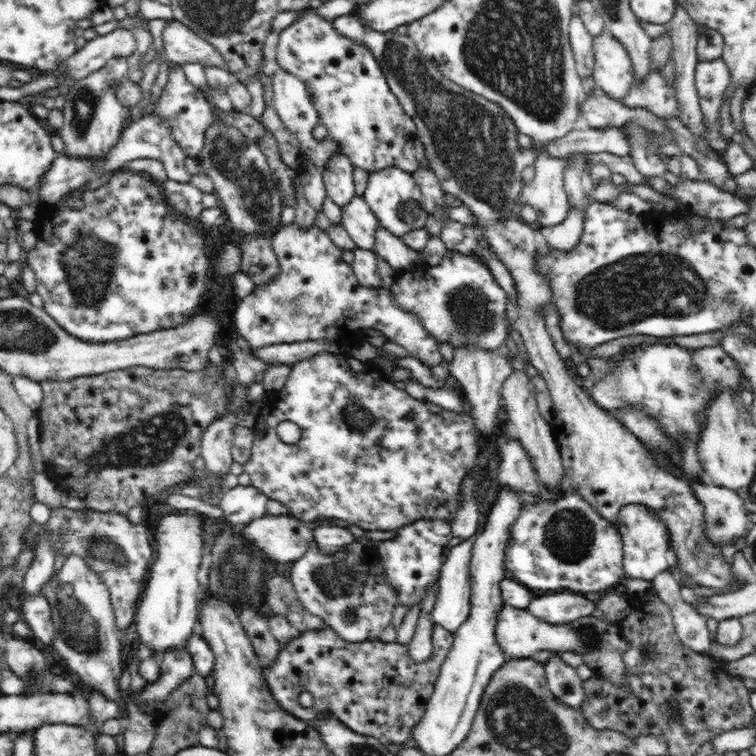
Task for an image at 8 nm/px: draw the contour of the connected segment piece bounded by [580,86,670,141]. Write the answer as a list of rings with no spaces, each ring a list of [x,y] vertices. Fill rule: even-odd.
[[[596,86],[596,90],[590,96],[583,96],[580,102],[580,114],[588,121],[592,128],[606,130],[612,126],[623,126],[627,122],[638,123],[651,132],[663,135],[668,141],[670,131],[666,123],[647,109],[640,107],[630,108],[622,102],[606,96]]]

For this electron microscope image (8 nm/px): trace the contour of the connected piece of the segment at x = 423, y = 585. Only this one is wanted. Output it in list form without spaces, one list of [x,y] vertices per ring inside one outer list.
[[[420,519],[396,529],[393,538],[376,543],[380,565],[388,583],[394,585],[398,604],[410,609],[415,603],[421,602],[427,588],[439,580],[439,570],[445,561],[448,548],[445,544],[452,538],[450,521],[442,519]]]

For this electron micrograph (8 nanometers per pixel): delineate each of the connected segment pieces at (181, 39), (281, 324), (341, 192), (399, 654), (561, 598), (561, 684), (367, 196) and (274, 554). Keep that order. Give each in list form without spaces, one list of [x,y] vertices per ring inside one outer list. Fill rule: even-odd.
[[[172,18],[161,33],[162,46],[168,60],[182,65],[187,62],[199,62],[202,66],[217,66],[228,70],[224,57],[210,41],[198,36],[180,21]]]
[[[296,223],[288,226],[280,225],[278,232],[272,234],[271,243],[279,262],[278,274],[272,277],[270,284],[256,285],[252,294],[242,299],[231,315],[236,334],[248,340],[251,349],[269,344],[290,344],[304,340],[337,342],[343,336],[350,336],[354,332],[370,328],[378,330],[387,340],[392,340],[406,348],[408,353],[412,353],[412,358],[416,358],[426,367],[436,367],[443,360],[438,351],[438,341],[426,331],[418,315],[395,306],[392,294],[386,288],[361,286],[351,264],[342,259],[342,249],[334,245],[327,232],[320,230],[315,223],[308,230],[303,230]]]
[[[338,149],[321,172],[327,196],[342,208],[355,196],[353,172],[355,167],[343,150]]]
[[[434,624],[434,650],[429,660],[418,664],[410,658],[409,644],[379,639],[347,642],[326,625],[322,630],[299,633],[298,638],[281,648],[274,664],[263,673],[274,699],[287,713],[302,721],[330,717],[358,734],[373,736],[383,745],[404,743],[424,717],[440,670],[452,649],[453,639],[453,633]],[[302,692],[309,692],[314,697],[314,706],[303,708],[299,704]]]
[[[550,594],[538,596],[528,604],[527,610],[544,622],[561,625],[591,616],[597,604],[578,594]]]
[[[557,654],[544,664],[544,668],[547,684],[554,697],[567,707],[579,709],[584,703],[585,693],[577,668],[565,664]]]
[[[386,168],[370,173],[362,198],[370,205],[380,227],[400,238],[412,230],[423,229],[430,216],[423,207],[424,198],[414,178],[400,168]]]
[[[291,513],[278,516],[266,514],[258,520],[251,520],[244,528],[244,534],[272,560],[284,563],[298,560],[313,539],[313,530],[308,527],[308,522]]]

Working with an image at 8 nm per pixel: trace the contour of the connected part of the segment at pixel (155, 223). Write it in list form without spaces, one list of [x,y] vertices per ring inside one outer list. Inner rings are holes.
[[[132,170],[118,171],[118,174],[114,174],[114,176],[112,176],[112,179],[110,180],[110,182],[108,182],[108,184],[106,184],[106,186],[100,186],[100,188],[96,188],[96,190],[84,190],[84,192],[82,192],[82,196],[80,196],[80,199],[82,199],[83,205],[82,208],[79,208],[80,210],[71,210],[70,207],[66,207],[66,205],[64,205],[67,204],[68,196],[72,196],[72,194],[74,194],[74,192],[68,194],[67,196],[64,196],[64,198],[62,198],[60,202],[56,202],[56,204],[48,204],[39,207],[39,213],[34,221],[34,232],[36,232],[37,241],[35,247],[32,250],[24,252],[22,259],[22,261],[25,261],[27,265],[34,271],[35,279],[37,282],[36,292],[42,297],[44,301],[44,310],[48,313],[48,315],[52,316],[52,318],[64,330],[68,331],[68,333],[72,333],[72,335],[84,341],[99,343],[113,340],[122,340],[142,333],[146,334],[154,331],[174,328],[175,326],[186,322],[201,309],[201,303],[203,302],[204,295],[209,290],[207,286],[209,284],[208,268],[211,267],[208,256],[206,255],[206,239],[204,239],[206,236],[205,231],[194,221],[183,219],[180,215],[178,215],[178,213],[176,213],[176,211],[173,211],[172,207],[168,205],[167,200],[163,195],[163,190],[158,186],[156,181],[152,180],[150,177],[144,175],[143,173],[138,173],[135,171],[133,172]]]

